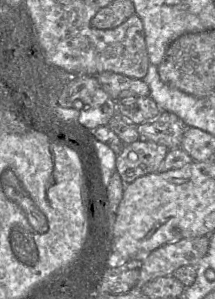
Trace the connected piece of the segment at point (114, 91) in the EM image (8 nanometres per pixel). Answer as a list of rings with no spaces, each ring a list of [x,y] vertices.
[[[114,72],[95,75],[101,88],[113,99],[123,96],[149,96],[149,86],[142,79],[130,78]]]

